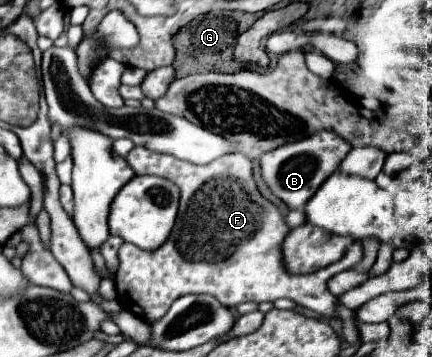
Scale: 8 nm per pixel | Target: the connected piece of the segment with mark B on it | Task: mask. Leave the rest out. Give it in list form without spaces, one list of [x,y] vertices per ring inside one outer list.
[[[319,131],[313,137],[307,137],[291,145],[283,145],[275,151],[261,155],[261,177],[273,191],[273,195],[281,199],[289,209],[301,209],[321,187],[321,183],[339,167],[341,159],[349,153],[349,149],[349,143],[345,143],[339,135],[333,135],[331,131]]]

